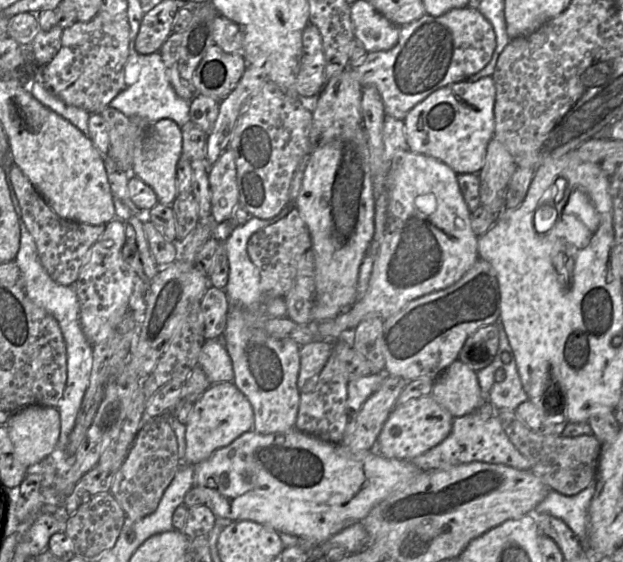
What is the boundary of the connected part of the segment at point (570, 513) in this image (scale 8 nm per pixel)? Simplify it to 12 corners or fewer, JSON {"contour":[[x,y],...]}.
{"contour":[[596,479],[576,495],[549,490],[533,513],[561,519],[585,544]]}

